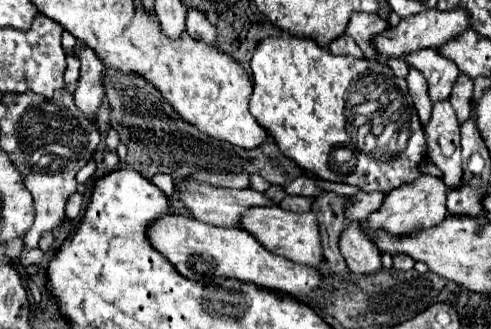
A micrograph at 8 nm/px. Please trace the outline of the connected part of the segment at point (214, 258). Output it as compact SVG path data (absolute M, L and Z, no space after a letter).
M168 214L164 216L164 220L152 224L152 230L148 232L152 246L156 246L158 252L166 256L178 268L178 272L188 278L196 278L202 274L236 278L292 296L308 294L322 286L322 276L314 266L294 264L284 256L276 256L274 252L264 248L248 230L244 232L244 228L216 228L192 216Z

